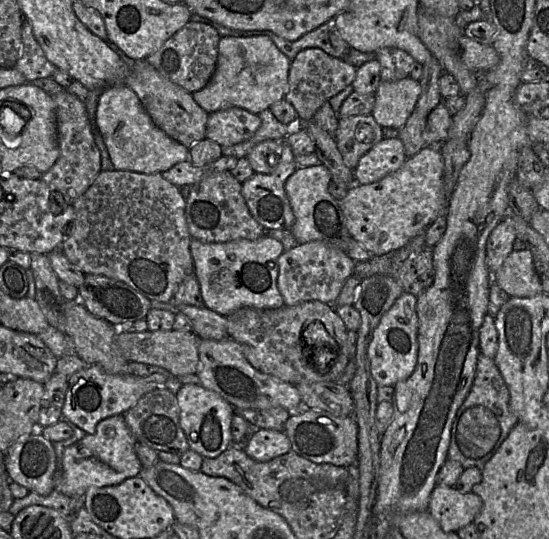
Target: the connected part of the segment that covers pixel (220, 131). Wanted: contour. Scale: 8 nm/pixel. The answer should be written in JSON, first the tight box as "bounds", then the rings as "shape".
{"bounds":[205,107,260,147],"shape":[[[231,107],[208,114],[205,135],[221,147],[232,146],[250,139],[260,125],[257,114]]]}

